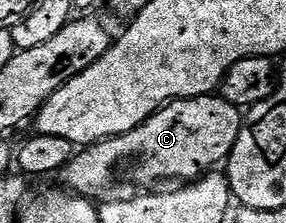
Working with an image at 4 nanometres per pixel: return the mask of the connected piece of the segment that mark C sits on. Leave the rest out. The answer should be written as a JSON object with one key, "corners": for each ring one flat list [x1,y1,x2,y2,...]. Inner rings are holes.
{"corners":[[204,94,198,98,178,98,156,110,139,128,78,149,59,178,74,195,98,203,135,198,139,188,156,187,156,182,168,178,174,178,177,184,188,184,228,159,235,140,239,140,242,121,242,111,223,97]]}

